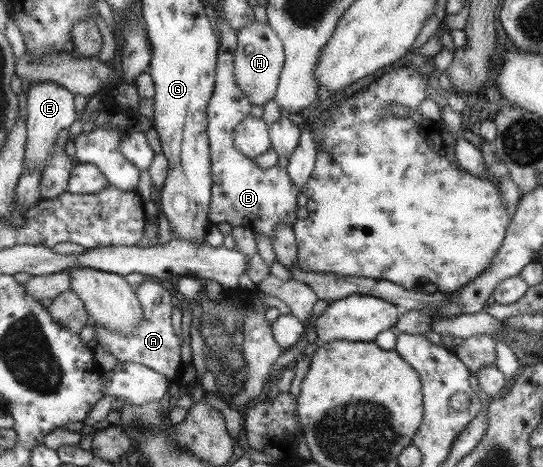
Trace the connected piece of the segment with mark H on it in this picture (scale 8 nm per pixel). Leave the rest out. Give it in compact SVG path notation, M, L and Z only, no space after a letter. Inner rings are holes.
M252 19L237 30L237 49L233 53L233 74L242 94L250 104L264 106L277 90L277 80L285 62L281 39L268 23Z

